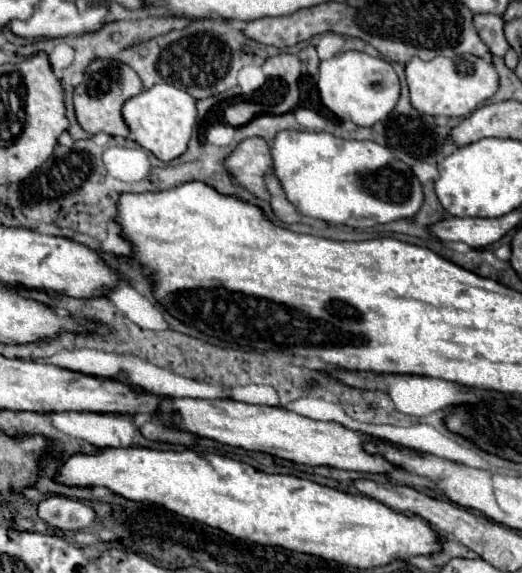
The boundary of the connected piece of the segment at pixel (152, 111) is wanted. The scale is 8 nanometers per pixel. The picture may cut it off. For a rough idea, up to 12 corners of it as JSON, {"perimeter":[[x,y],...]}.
{"perimeter":[[160,83],[122,115],[138,145],[162,161],[188,149],[196,99]]}

